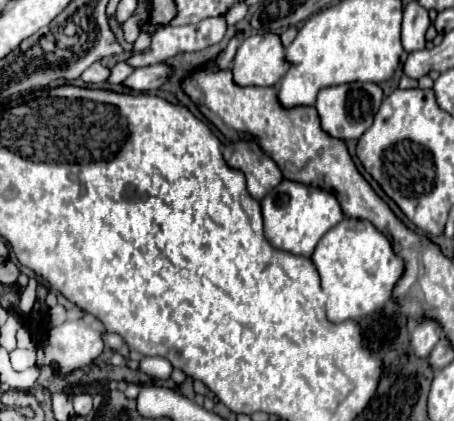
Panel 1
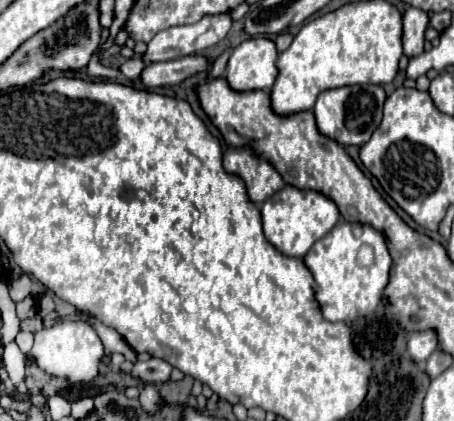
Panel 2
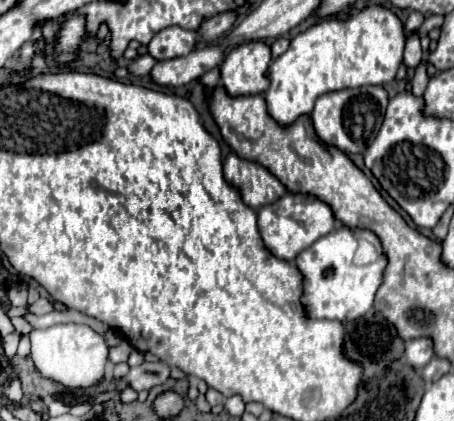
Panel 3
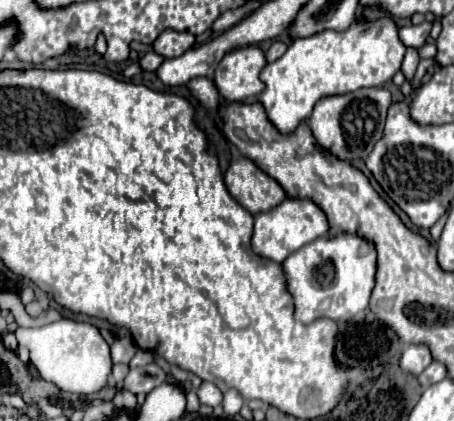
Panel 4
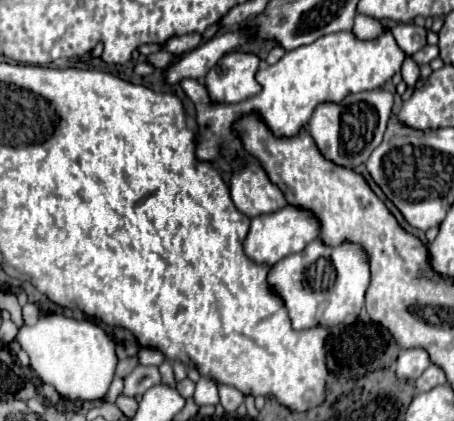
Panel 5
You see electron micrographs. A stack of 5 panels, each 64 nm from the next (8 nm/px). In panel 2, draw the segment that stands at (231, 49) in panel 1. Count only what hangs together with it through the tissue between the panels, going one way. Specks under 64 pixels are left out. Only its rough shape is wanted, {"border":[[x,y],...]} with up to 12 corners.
{"border":[[230,52],[214,61],[209,70],[213,78],[225,77]]}

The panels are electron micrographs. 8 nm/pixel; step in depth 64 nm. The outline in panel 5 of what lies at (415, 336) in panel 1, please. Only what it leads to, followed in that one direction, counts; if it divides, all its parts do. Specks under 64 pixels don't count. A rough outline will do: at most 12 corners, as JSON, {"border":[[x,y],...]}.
{"border":[[422,348],[402,350],[396,360],[400,378],[416,380],[430,356]]}

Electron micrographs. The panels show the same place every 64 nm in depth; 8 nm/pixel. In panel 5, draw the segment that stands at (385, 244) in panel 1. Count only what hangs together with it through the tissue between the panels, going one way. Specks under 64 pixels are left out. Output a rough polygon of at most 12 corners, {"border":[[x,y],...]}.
{"border":[[318,238],[272,266],[296,330],[364,308],[368,252]]}

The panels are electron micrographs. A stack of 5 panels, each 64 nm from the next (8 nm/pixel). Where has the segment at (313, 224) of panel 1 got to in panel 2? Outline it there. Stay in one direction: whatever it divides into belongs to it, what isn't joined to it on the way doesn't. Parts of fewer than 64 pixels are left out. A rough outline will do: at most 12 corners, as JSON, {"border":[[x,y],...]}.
{"border":[[286,184],[262,206],[266,240],[306,256],[340,220],[316,190]]}

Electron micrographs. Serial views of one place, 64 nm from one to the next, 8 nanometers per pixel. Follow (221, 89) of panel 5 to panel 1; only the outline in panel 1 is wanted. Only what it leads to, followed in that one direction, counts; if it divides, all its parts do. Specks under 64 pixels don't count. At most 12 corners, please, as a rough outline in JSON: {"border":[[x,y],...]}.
{"border":[[280,36],[242,40],[240,86],[274,86],[290,66]]}

